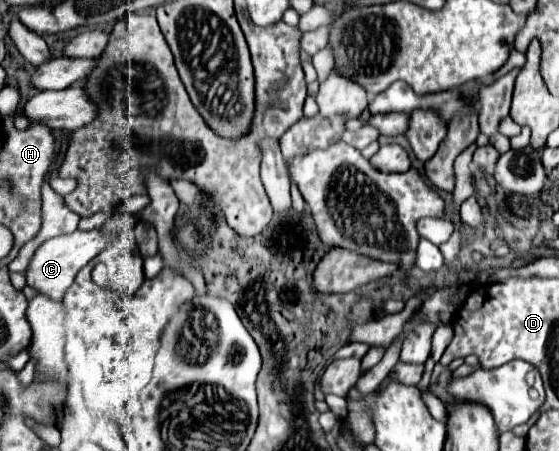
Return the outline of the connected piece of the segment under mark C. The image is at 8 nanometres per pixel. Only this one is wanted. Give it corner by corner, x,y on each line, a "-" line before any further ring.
100,229
94,231
74,231
70,235
62,235
62,237
54,237
44,241
36,253
30,259
30,265
24,271
26,283
30,287
34,287
38,293
50,297
52,301
62,301
66,289
72,285
76,273
90,261
94,259
106,245
108,245
110,237
104,235

